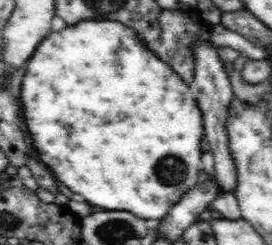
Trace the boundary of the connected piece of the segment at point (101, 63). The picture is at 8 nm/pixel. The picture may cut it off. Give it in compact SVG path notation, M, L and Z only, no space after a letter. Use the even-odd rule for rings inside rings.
M84 20L72 26L67 26L60 32L51 32L47 39L37 47L33 57L27 63L27 71L21 81L21 107L25 107L25 125L33 139L33 145L39 153L39 159L51 169L51 173L67 185L73 193L83 195L83 199L91 205L111 209L111 211L129 211L141 219L163 219L167 209L181 199L195 183L201 165L201 147L199 139L204 133L202 112L195 101L197 93L181 81L179 75L173 75L169 65L161 61L143 41L138 41L137 34L121 22L101 20Z

